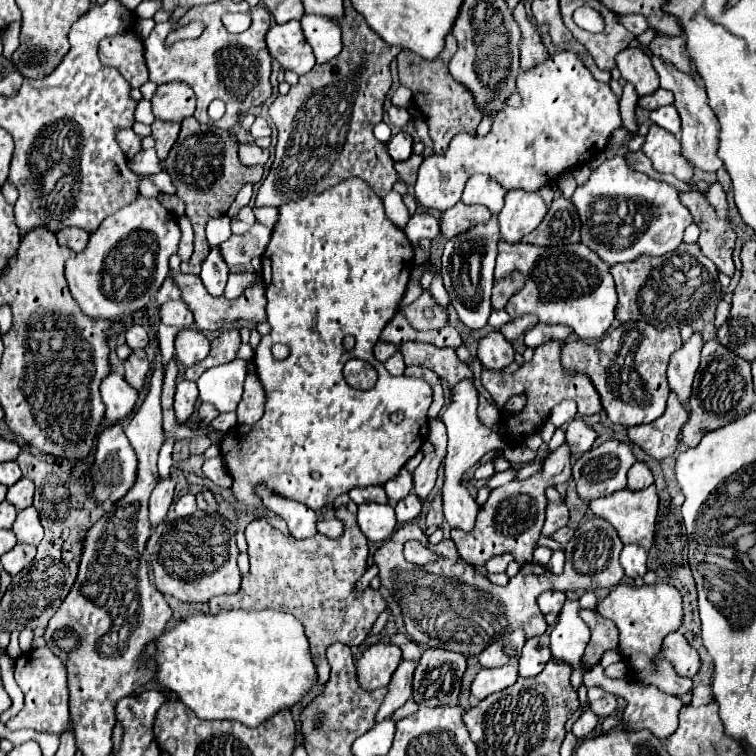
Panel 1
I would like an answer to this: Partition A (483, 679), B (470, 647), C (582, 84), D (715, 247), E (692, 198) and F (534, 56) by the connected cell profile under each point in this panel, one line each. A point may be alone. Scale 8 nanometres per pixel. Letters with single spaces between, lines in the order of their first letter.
A
B
C
D E
F

